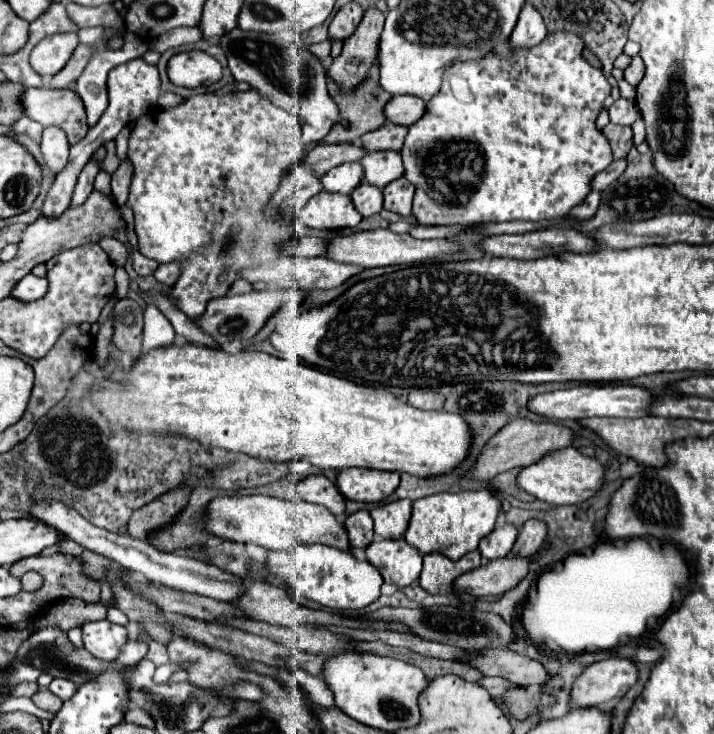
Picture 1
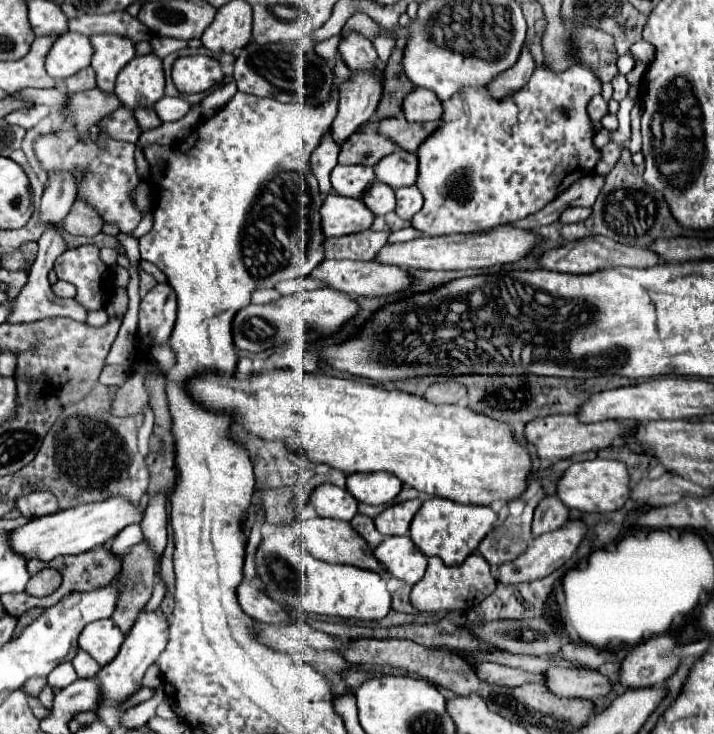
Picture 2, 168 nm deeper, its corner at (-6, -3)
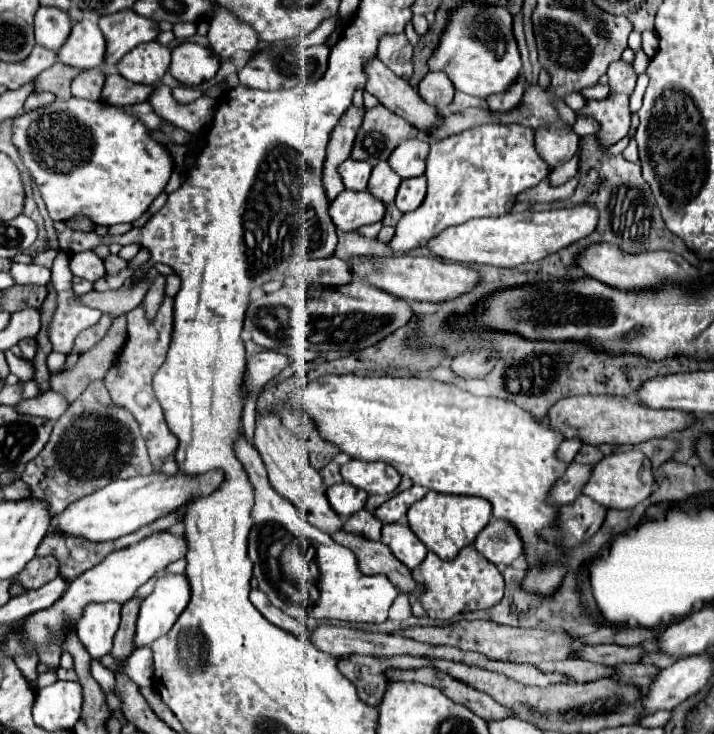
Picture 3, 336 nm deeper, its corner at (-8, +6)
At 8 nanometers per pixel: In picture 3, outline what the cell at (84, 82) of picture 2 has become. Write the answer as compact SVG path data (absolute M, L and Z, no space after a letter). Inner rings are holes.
M100 68L84 70L76 82L72 82L72 96L84 98L84 100L100 100L102 86L104 86L106 76L102 74Z

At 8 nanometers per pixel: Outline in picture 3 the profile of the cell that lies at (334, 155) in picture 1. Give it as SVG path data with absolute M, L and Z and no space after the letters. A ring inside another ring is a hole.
M374 106L364 114L364 122L358 130L350 158L366 160L376 166L380 160L388 160L400 142L416 136L418 130L404 118L384 106Z

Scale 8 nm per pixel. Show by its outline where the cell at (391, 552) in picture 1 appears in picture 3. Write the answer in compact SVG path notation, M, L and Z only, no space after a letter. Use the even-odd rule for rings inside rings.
M406 522L384 524L380 542L384 542L392 550L392 554L410 570L414 570L428 554L426 546L416 538Z

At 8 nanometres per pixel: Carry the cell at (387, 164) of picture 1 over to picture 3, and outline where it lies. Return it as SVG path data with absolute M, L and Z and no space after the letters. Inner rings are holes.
M412 138L412 140L406 140L404 144L400 144L396 148L396 152L392 152L388 162L390 162L392 170L402 178L422 176L426 170L428 150L430 150L428 142L424 142L420 138Z

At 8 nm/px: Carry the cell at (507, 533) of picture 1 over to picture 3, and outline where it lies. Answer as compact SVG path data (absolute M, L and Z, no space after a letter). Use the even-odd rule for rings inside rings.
M490 520L474 542L476 550L498 568L510 566L522 554L522 540L504 520Z

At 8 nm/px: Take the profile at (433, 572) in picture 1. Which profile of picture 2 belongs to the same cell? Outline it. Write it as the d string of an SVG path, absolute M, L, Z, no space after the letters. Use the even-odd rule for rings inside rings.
M472 553L462 565L448 567L442 563L440 557L430 557L428 559L428 569L426 575L412 587L410 601L418 611L454 611L454 609L468 609L476 607L482 597L488 597L496 589L496 581L490 573L490 565L484 561L482 555Z

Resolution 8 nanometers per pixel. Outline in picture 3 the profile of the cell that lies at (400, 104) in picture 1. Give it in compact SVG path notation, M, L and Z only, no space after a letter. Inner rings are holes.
M428 72L422 78L418 92L428 104L444 110L454 98L454 84L450 82L450 78L444 72Z

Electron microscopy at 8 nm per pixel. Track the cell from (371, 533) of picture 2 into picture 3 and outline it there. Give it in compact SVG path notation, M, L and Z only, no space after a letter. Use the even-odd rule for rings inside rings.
M360 510L356 514L352 514L346 522L344 522L344 530L368 540L380 540L380 530L382 530L382 522L368 510Z

